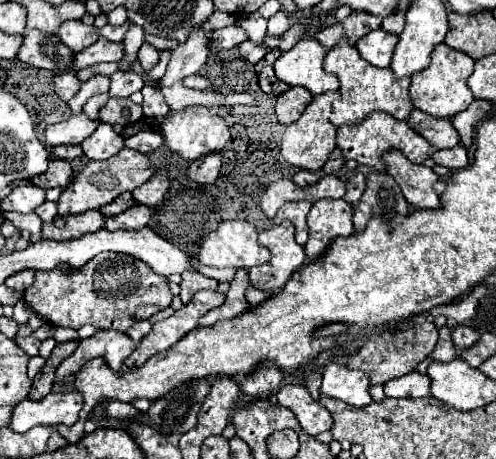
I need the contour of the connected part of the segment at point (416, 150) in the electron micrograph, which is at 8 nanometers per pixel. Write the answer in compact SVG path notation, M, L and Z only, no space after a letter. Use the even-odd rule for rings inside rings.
M375 112L357 126L337 128L337 148L341 148L345 160L355 160L361 166L369 166L373 172L383 172L383 152L399 150L415 164L421 164L431 152L431 144L421 134L411 130L405 120L395 120L385 112Z

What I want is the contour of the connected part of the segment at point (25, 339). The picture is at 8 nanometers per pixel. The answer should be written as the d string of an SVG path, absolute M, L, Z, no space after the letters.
M15 336L15 342L17 342L27 354L37 354L37 350L39 350L39 340L35 340L35 336Z

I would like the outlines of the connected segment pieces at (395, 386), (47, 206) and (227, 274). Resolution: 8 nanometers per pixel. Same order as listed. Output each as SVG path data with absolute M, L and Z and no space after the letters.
M411 372L405 374L403 378L395 378L391 382L385 384L385 394L393 396L393 398L427 398L431 396L431 380L427 374L419 374L419 372Z
M45 202L45 204L41 204L41 206L35 210L35 214L37 214L43 222L51 222L51 220L57 216L57 204L55 204L55 202Z
M191 258L191 264L193 264L193 268L197 270L197 272L201 272L201 274L216 279L218 282L231 282L233 280L233 274L237 271L236 268L224 268L218 269L214 267L203 266L199 260L195 260L195 258Z

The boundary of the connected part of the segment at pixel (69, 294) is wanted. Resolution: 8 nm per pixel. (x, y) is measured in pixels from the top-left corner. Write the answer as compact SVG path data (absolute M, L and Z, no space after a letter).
M103 252L79 270L35 272L33 284L23 292L23 300L53 326L79 330L85 324L93 324L103 330L113 328L125 332L135 322L147 320L155 312L167 308L173 294L169 290L169 280L155 274L145 262L127 254Z

